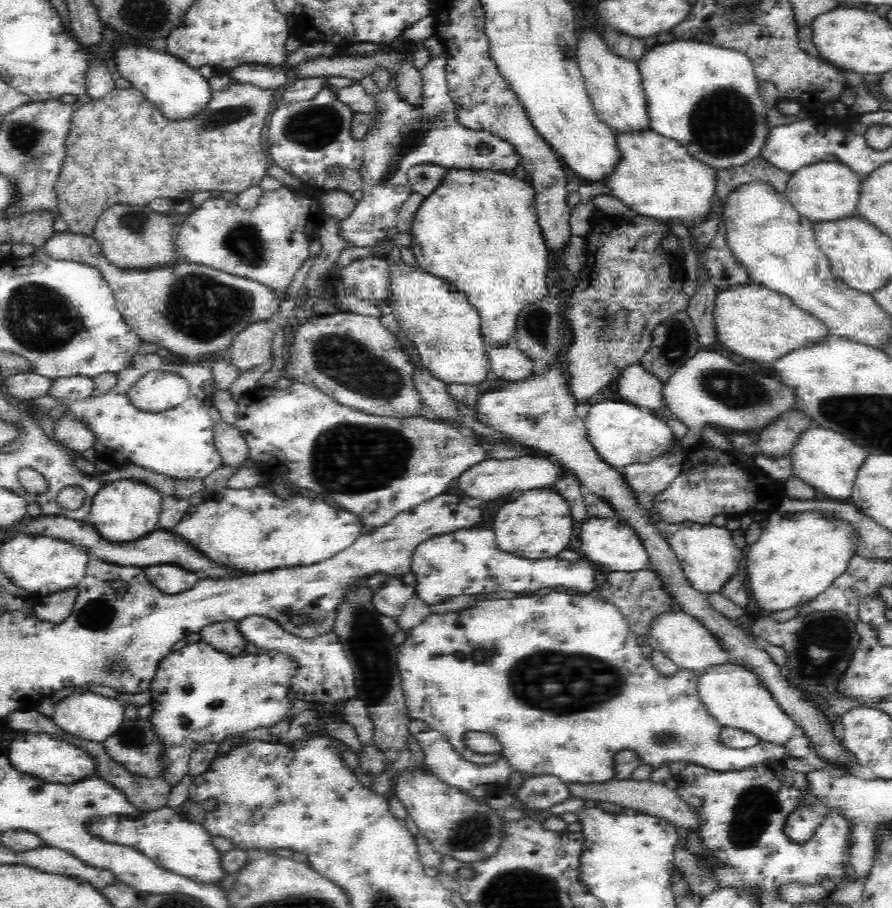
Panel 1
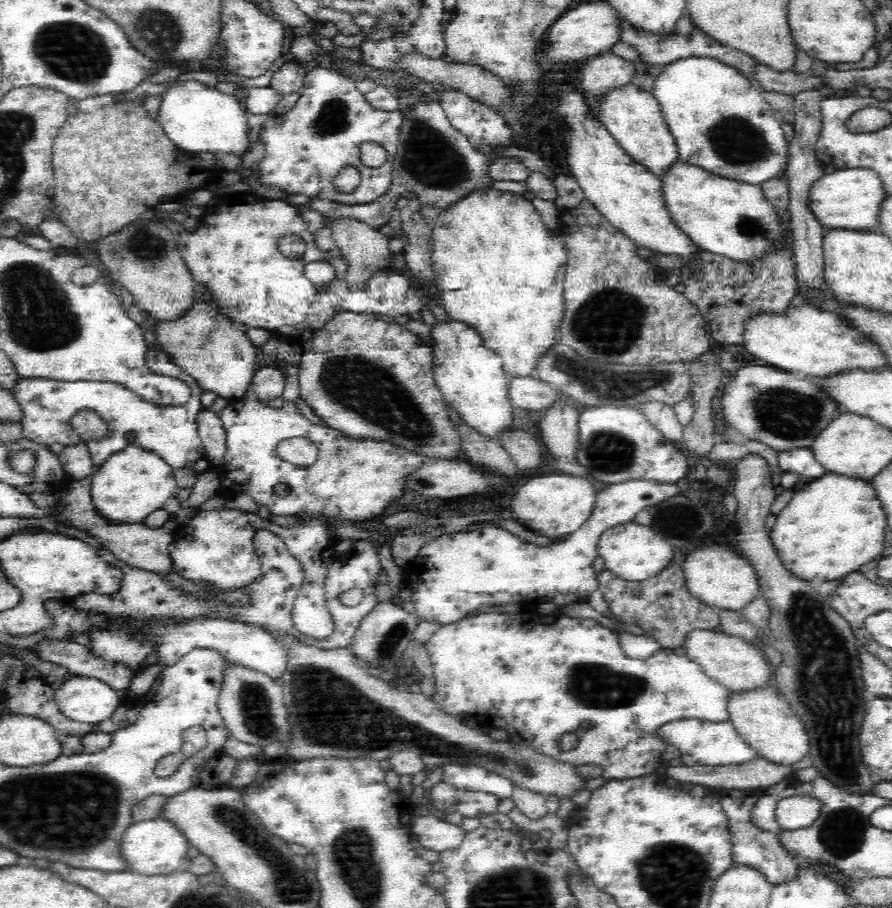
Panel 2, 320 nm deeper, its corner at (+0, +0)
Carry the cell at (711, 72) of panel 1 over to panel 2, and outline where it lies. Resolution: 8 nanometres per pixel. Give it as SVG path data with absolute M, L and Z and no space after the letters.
M690 55L688 58L674 60L674 62L666 64L665 66L666 68L656 76L651 94L656 98L667 128L674 137L680 160L689 162L693 166L700 166L703 170L709 171L710 173L724 178L734 179L738 182L760 184L760 182L767 178L780 177L780 170L782 168L786 169L786 164L788 164L788 142L780 127L782 122L780 116L765 102L765 99L762 97L763 91L753 81L746 78L737 68L729 66L729 64L721 62L721 60L708 58L707 56Z

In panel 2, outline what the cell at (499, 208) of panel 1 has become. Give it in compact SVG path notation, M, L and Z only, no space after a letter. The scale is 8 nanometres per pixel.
M494 187L474 189L450 203L444 210L440 210L439 215L433 222L431 232L431 261L434 284L436 285L435 291L440 293L441 303L448 317L460 319L460 321L470 323L470 325L478 329L478 333L482 335L484 346L493 350L502 359L503 371L508 378L507 391L511 406L513 408L524 408L534 411L542 411L560 399L556 388L552 387L548 382L540 380L535 375L534 368L538 362L538 357L546 349L549 349L549 346L558 342L559 320L564 316L562 287L567 261L567 250L562 235L550 229L540 218L540 214L538 214L530 199L526 199L522 194L508 192L508 190L499 190Z

